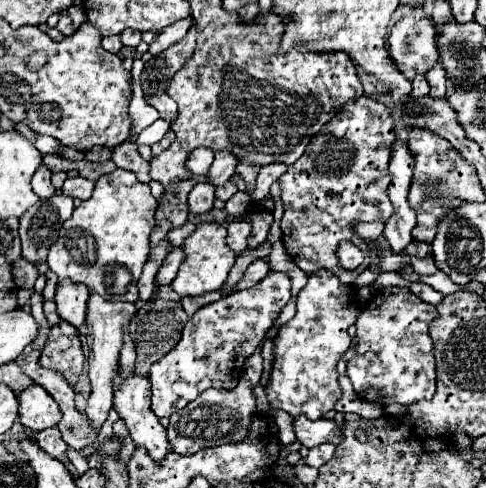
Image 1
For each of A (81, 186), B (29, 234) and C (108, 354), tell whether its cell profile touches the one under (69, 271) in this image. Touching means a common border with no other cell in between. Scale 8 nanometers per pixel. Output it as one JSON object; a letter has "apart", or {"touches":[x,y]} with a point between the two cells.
{"A":{"touches":[92,193]},"B":{"touches":[58,233]},"C":{"touches":[112,300]}}

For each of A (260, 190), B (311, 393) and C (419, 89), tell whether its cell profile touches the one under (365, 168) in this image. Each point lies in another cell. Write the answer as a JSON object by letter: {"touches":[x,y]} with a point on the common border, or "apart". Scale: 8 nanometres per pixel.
{"A":{"touches":[282,174]},"B":{"touches":[333,274]},"C":"apart"}

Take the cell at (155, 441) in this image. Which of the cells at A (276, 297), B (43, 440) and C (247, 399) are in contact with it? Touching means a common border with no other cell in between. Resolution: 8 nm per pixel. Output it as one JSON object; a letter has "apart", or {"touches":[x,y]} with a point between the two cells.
{"A":{"touches":[149,399]},"B":"apart","C":{"touches":[167,439]}}

